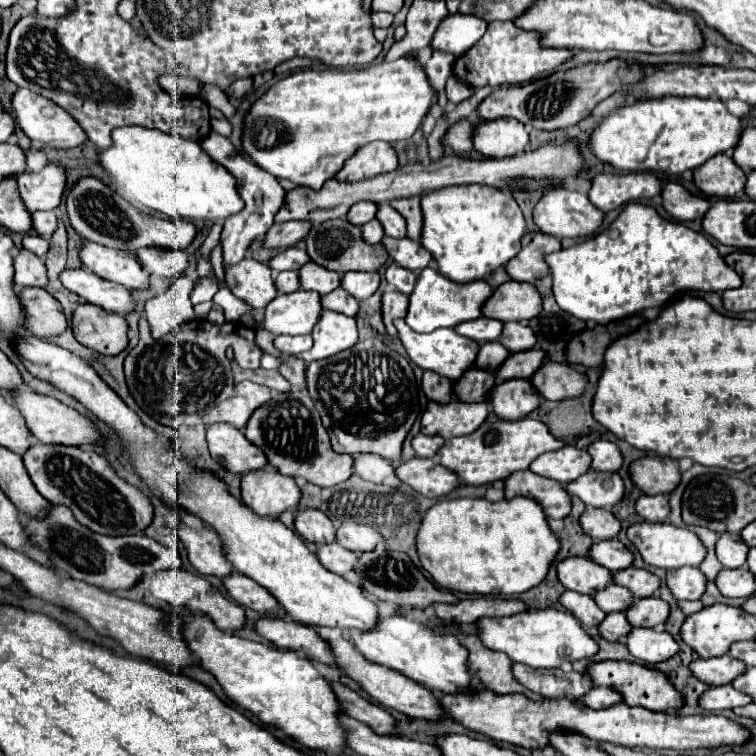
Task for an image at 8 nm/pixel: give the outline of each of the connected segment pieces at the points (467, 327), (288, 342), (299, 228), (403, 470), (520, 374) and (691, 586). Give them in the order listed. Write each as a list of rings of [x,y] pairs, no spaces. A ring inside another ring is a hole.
[[[480,318],[480,320],[472,320],[468,324],[460,324],[456,326],[454,330],[460,334],[460,336],[466,336],[466,338],[472,338],[480,344],[484,342],[494,342],[500,338],[500,332],[502,332],[504,324],[500,320],[488,320],[488,318]]]
[[[276,336],[274,346],[290,356],[298,356],[312,348],[312,336]]]
[[[284,222],[284,224],[274,224],[266,236],[262,246],[264,248],[290,248],[296,242],[300,242],[302,238],[306,238],[306,234],[310,232],[310,224],[308,222]]]
[[[414,458],[396,468],[398,478],[412,486],[418,494],[442,498],[460,486],[460,478],[444,468],[436,458]]]
[[[542,348],[516,352],[498,368],[498,374],[504,380],[510,380],[510,378],[532,378],[536,368],[540,368],[540,364],[546,360],[546,356],[548,354]]]
[[[684,566],[678,570],[670,570],[666,582],[676,600],[700,600],[706,592],[708,580],[698,568]]]

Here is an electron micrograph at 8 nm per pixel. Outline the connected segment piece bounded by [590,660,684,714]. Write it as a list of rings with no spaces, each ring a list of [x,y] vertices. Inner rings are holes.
[[[612,660],[596,662],[590,666],[590,676],[596,686],[610,686],[618,690],[628,706],[642,706],[648,710],[672,714],[680,708],[680,704],[684,704],[684,696],[680,696],[680,692],[672,688],[670,680],[660,670],[652,670],[634,662],[612,662]]]

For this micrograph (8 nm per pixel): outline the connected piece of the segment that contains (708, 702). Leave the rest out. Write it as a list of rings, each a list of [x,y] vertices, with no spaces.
[[[730,684],[726,686],[712,686],[708,692],[700,696],[700,706],[708,712],[714,710],[726,710],[726,708],[738,708],[744,704],[754,702],[748,694],[734,690]]]

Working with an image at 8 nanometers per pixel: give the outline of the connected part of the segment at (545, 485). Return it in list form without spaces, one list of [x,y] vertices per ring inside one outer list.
[[[530,470],[514,472],[514,476],[506,478],[506,498],[514,496],[536,500],[550,518],[566,518],[572,508],[572,500],[560,482],[542,478]]]

